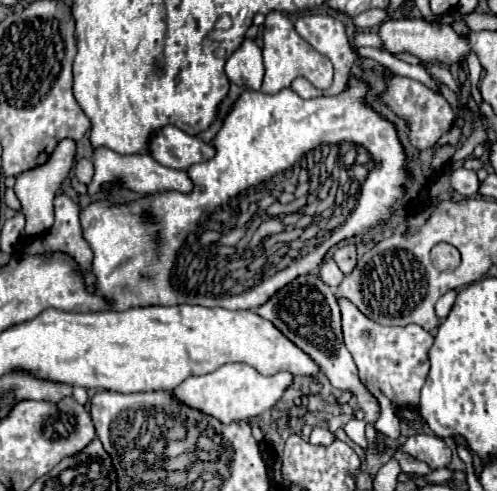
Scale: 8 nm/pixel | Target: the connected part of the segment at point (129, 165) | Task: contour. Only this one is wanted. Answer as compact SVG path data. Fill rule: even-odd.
M98 149L94 151L94 179L92 183L88 185L88 195L96 195L100 191L100 185L102 183L108 183L108 181L120 181L124 189L130 189L130 191L136 191L140 195L152 195L152 193L164 193L164 191L180 191L180 193L192 193L194 189L194 183L192 179L188 177L186 171L178 171L178 169L170 169L170 167L164 167L160 165L156 159L152 159L152 155L118 155L110 149Z

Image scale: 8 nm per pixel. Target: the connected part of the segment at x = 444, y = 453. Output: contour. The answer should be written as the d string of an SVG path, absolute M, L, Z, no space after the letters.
M416 433L416 435L408 437L406 443L400 445L400 449L410 453L414 459L428 463L432 469L448 467L450 455L452 455L452 451L444 439L440 439L436 435L426 435L426 433Z

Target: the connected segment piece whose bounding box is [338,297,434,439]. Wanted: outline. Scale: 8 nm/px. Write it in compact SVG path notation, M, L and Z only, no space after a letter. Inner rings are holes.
M346 297L338 299L340 311L342 311L342 331L344 331L344 345L350 351L358 375L366 389L378 399L380 403L380 417L374 423L374 427L384 433L388 439L400 437L400 419L398 419L398 407L412 403L418 405L420 389L426 381L430 361L428 361L428 349L432 347L434 337L424 331L420 325L406 325L406 327L386 327L372 319L368 319L352 301Z

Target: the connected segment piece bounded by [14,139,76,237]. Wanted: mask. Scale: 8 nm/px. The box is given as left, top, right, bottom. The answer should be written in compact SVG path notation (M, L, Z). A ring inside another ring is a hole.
M64 139L56 145L54 153L50 155L50 159L36 167L36 169L28 169L24 173L20 173L16 177L16 185L14 185L14 191L22 203L22 215L26 217L26 235L30 237L36 237L36 235L42 235L46 233L52 223L54 223L54 195L58 191L58 187L62 185L62 181L68 177L72 165L74 165L74 157L76 157L76 143L72 139Z

